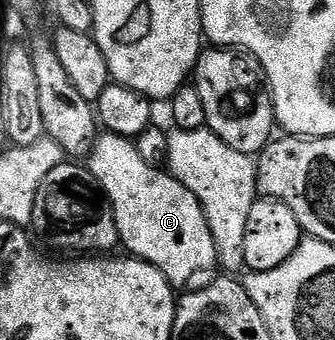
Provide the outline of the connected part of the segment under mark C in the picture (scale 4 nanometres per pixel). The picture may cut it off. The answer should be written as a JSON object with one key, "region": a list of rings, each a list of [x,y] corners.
{"region":[[[100,134],[91,148],[89,170],[111,202],[120,244],[127,246],[134,258],[153,265],[171,282],[172,288],[186,288],[194,275],[209,270],[218,261],[220,244],[209,229],[209,221],[205,221],[197,197],[178,183],[174,175],[150,167],[132,140]]]}

